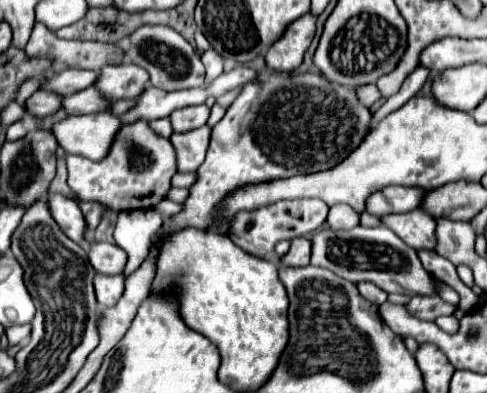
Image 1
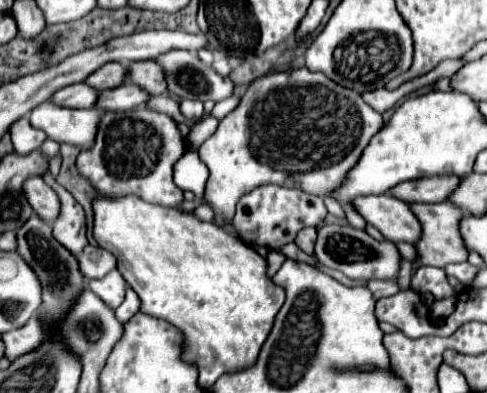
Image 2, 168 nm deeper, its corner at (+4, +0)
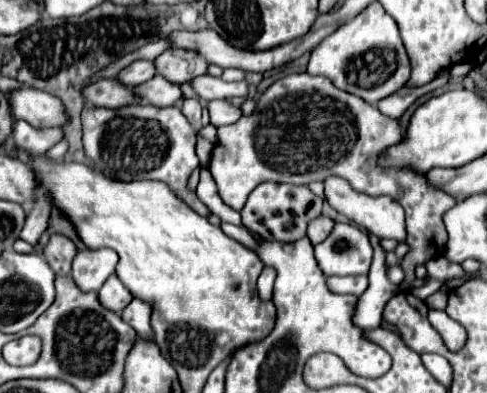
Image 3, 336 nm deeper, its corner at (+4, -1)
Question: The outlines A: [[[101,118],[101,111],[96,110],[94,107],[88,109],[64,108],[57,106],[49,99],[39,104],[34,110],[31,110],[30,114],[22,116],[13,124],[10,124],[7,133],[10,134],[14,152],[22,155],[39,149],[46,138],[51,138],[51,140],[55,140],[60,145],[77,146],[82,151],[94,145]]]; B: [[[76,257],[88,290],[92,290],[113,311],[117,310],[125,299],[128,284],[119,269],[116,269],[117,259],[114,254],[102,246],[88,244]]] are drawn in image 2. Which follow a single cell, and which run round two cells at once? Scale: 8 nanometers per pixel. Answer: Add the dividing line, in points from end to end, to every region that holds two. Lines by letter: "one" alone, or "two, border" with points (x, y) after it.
A: two, border (28, 115), (28, 121), (46, 137)
B: two, border (115, 269), (101, 277), (90, 278), (87, 282)

